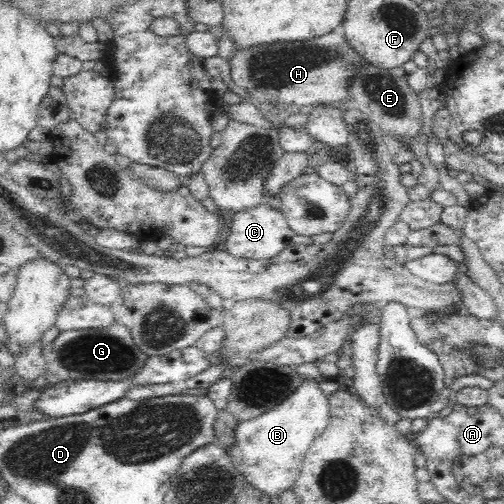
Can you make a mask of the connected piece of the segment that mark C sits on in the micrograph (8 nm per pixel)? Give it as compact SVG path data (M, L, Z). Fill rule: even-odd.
M268 205L256 206L234 214L229 228L229 237L220 246L230 254L245 259L262 260L276 256L291 245L290 238L295 235L281 210L275 210Z

